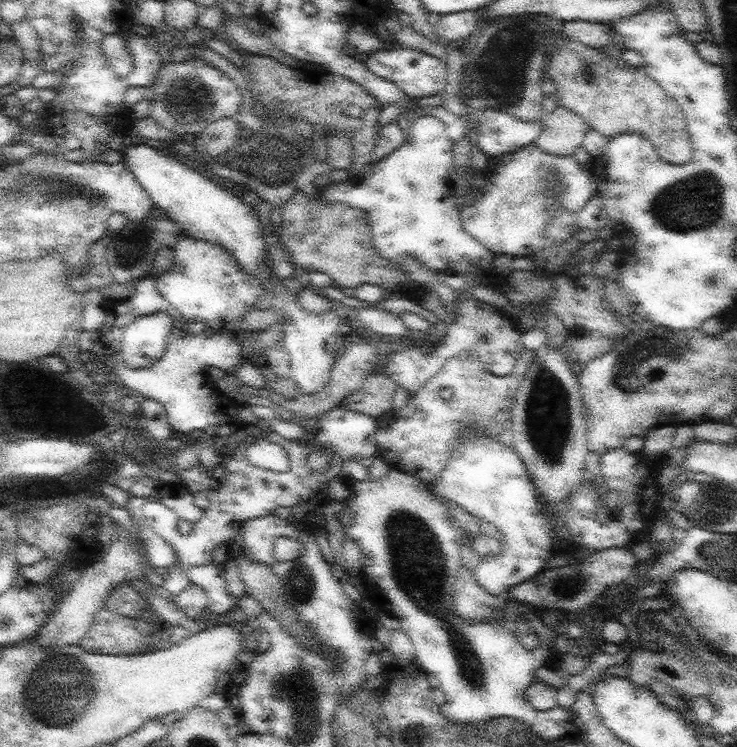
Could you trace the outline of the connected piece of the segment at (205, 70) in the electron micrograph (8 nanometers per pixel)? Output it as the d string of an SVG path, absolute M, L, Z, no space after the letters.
M199 56L188 61L170 61L161 65L160 74L148 98L151 101L150 116L160 126L178 135L198 135L213 122L237 116L242 106L240 88L230 76Z

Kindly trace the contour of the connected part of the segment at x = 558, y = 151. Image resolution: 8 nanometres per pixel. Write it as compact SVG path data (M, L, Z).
M558 105L542 123L541 133L535 140L534 144L538 145L542 152L547 152L548 154L553 154L559 157L572 156L580 146L583 146L583 142L587 132L589 131L589 126L584 122L580 115L564 108L562 105Z

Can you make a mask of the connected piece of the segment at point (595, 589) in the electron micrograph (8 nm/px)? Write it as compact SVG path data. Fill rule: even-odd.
M614 547L606 550L594 551L588 557L563 567L547 568L538 577L521 582L507 590L512 598L518 602L528 603L538 609L561 609L564 612L581 611L586 608L600 594L608 590L608 586L619 582L629 581L632 574L642 569L641 563L629 547Z

